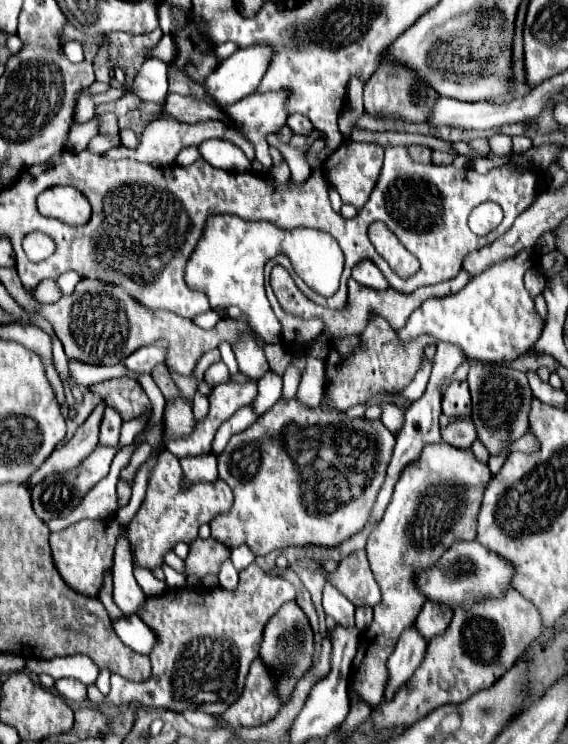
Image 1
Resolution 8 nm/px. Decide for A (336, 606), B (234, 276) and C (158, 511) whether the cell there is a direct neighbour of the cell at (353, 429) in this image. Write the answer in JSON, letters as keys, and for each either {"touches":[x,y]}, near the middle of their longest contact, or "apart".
{"A":"apart","B":"apart","C":{"touches":[232,497]}}

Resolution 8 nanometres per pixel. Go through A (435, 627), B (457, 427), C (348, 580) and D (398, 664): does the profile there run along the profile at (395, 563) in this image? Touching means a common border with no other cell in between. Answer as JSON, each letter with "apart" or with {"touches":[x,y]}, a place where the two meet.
{"A":{"touches":[420,610]},"B":{"touches":[455,447]},"C":{"touches":[374,578]},"D":{"touches":[390,654]}}

